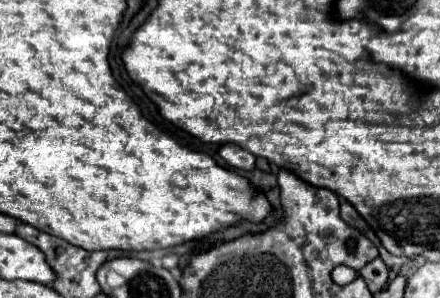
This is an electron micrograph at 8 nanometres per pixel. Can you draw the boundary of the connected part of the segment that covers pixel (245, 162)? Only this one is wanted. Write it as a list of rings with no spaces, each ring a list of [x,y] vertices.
[[[224,144],[220,148],[220,156],[232,168],[242,168],[242,170],[254,170],[256,168],[256,156],[252,156],[248,150],[242,150],[236,144]]]

